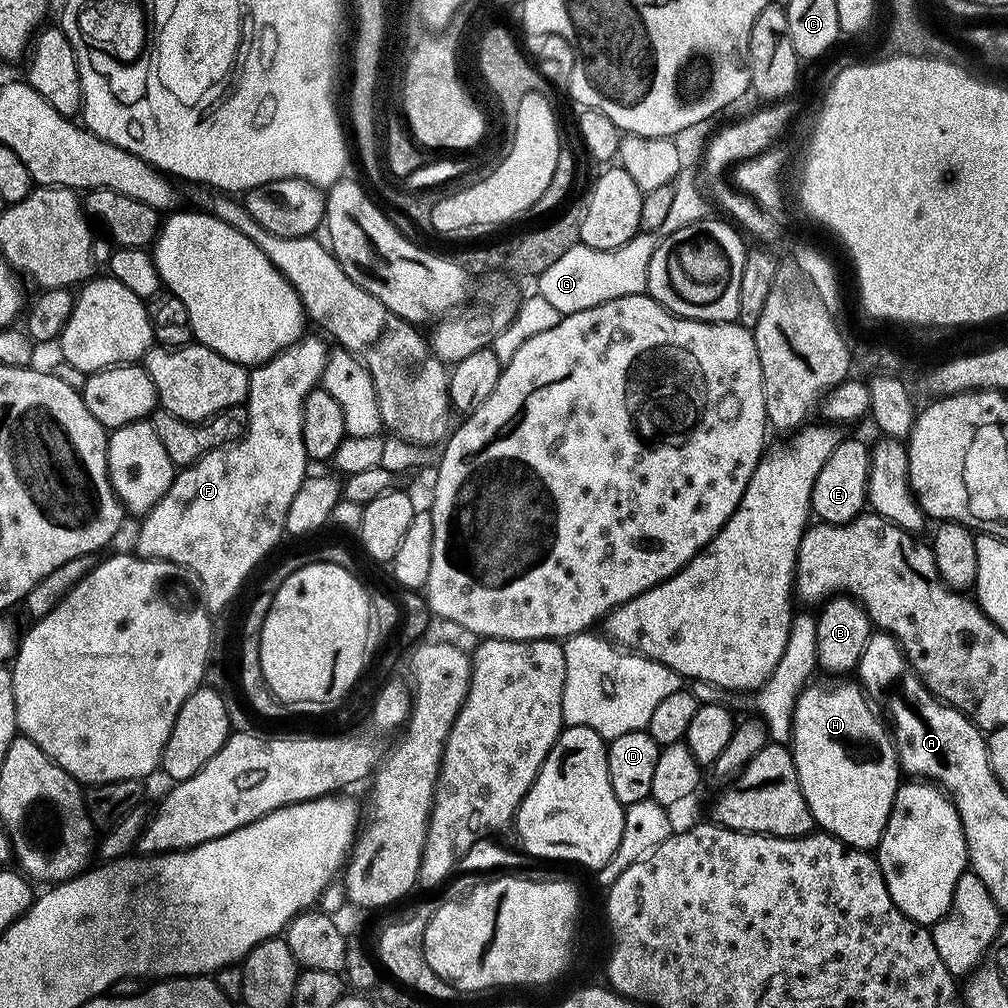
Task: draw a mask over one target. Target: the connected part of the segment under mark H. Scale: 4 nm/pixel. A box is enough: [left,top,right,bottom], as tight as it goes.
[790,682,902,850]

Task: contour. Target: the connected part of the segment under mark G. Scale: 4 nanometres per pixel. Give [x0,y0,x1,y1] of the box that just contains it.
[538,230,661,316]

